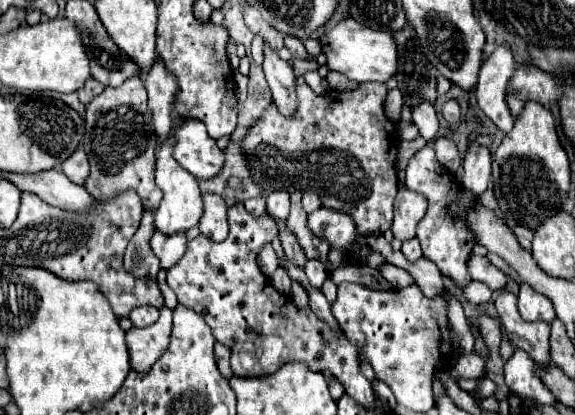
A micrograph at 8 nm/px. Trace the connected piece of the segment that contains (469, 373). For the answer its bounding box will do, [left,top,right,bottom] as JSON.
[450,353,484,381]

